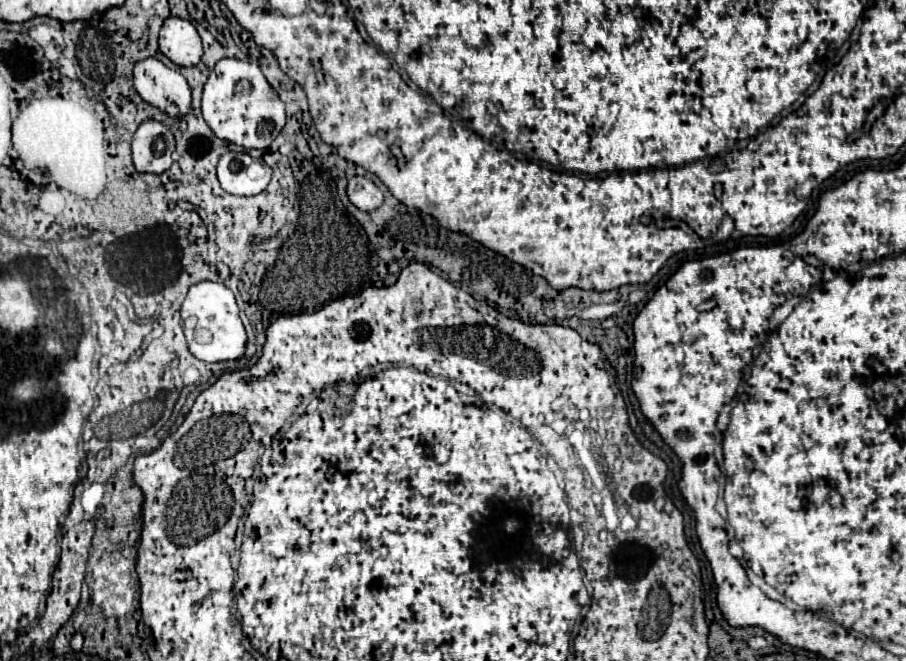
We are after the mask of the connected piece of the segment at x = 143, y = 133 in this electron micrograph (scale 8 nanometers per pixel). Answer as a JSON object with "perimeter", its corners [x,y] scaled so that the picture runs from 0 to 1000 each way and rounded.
{"perimeter":[[[160,182],[147,203],[147,248],[153,260],[178,263],[189,251],[193,209],[187,191],[175,182]]]}

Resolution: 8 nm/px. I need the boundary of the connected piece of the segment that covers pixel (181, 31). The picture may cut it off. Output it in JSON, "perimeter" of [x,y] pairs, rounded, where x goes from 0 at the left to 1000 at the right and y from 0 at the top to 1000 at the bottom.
{"perimeter":[[[189,24],[175,48],[175,76],[195,100],[217,100],[224,85],[217,42],[202,27]]]}

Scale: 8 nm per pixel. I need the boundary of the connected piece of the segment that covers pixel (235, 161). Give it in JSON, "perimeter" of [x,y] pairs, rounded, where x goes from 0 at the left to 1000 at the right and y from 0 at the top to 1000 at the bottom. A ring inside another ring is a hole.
{"perimeter":[[[251,227],[240,248],[244,284],[262,297],[281,297],[295,284],[301,254],[290,242],[277,239],[270,227]]]}

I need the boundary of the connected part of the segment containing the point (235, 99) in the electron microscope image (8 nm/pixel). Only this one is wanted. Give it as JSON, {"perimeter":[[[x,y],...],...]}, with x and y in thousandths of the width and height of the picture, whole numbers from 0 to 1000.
{"perimeter":[[[246,88],[231,109],[231,118],[228,118],[226,133],[224,133],[222,163],[224,163],[226,185],[240,203],[240,209],[259,215],[268,224],[295,224],[304,212],[304,206],[310,200],[310,194],[315,191],[315,157],[310,154],[308,142],[299,133],[295,118],[290,115],[286,97],[268,94],[262,88]]]}

